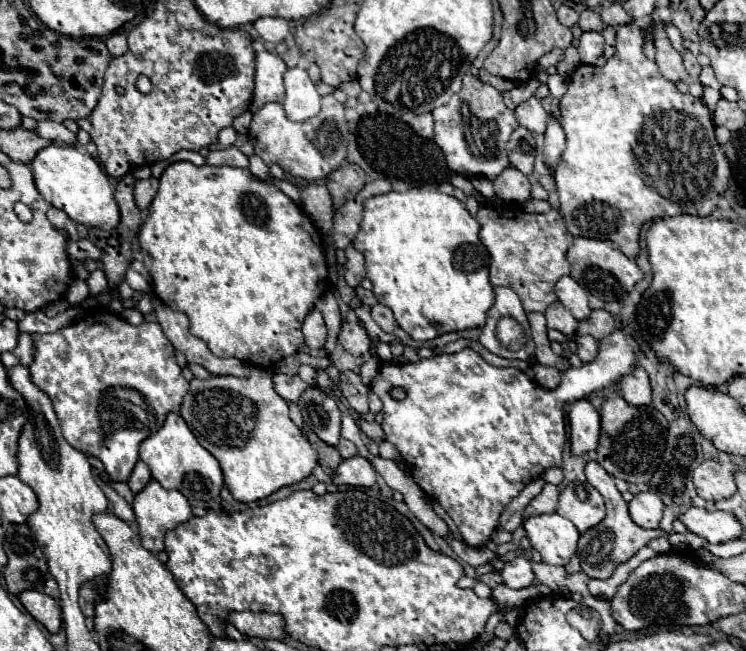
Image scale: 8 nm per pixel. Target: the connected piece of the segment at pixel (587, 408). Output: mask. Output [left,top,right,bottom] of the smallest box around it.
[570,400,600,456]

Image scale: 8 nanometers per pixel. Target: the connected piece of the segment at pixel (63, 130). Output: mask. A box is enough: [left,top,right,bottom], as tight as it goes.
[36,120,78,146]

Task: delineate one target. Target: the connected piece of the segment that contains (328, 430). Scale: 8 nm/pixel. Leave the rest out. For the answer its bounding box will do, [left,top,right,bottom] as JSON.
[298,388,340,446]

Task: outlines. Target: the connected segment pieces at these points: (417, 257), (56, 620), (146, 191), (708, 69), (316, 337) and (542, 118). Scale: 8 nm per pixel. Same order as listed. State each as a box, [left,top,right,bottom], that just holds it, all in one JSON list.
[[352,186,494,340],[20,590,62,632],[134,176,158,210],[700,66,722,90],[302,310,326,350],[516,98,548,134]]

